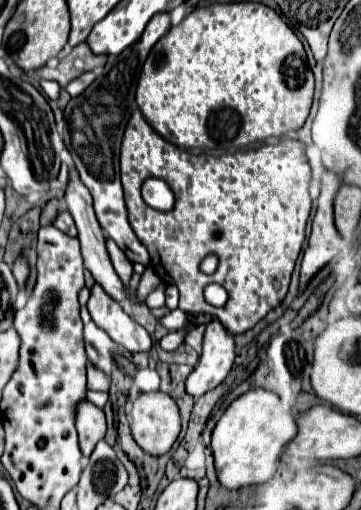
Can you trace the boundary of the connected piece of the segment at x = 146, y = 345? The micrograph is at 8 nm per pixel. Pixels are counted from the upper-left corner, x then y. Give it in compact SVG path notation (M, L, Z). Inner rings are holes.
M94 284L90 290L88 312L96 326L128 352L148 352L152 348L152 338L146 334L146 330L138 322L130 320L130 316L104 292L100 284Z

